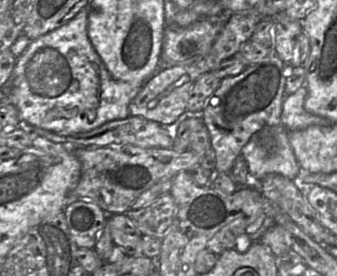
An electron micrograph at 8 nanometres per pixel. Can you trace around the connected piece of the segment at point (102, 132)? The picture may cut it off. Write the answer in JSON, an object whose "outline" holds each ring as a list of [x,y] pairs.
{"outline":[[[128,116],[125,119],[117,119],[106,122],[88,132],[70,135],[61,135],[34,127],[21,119],[18,125],[33,141],[32,146],[39,146],[44,142],[72,144],[74,147],[106,147],[111,144],[130,144],[140,148],[172,148],[173,140],[170,132],[160,123],[147,120],[139,116]]]}

